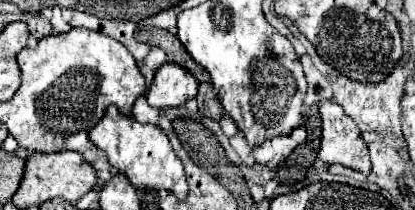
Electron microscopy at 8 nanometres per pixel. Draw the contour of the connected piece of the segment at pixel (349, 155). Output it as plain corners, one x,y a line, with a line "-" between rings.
327,100
319,106
321,122
323,122
323,136
319,158
325,164
343,164
357,172
369,174
371,160
367,152
367,144
363,142
357,124
341,112
341,106

